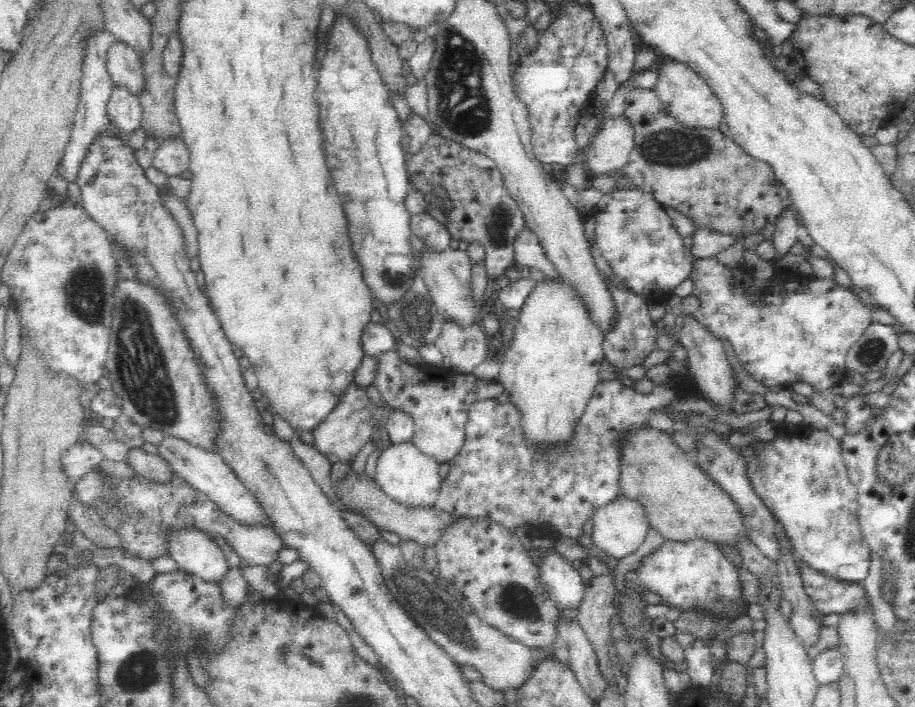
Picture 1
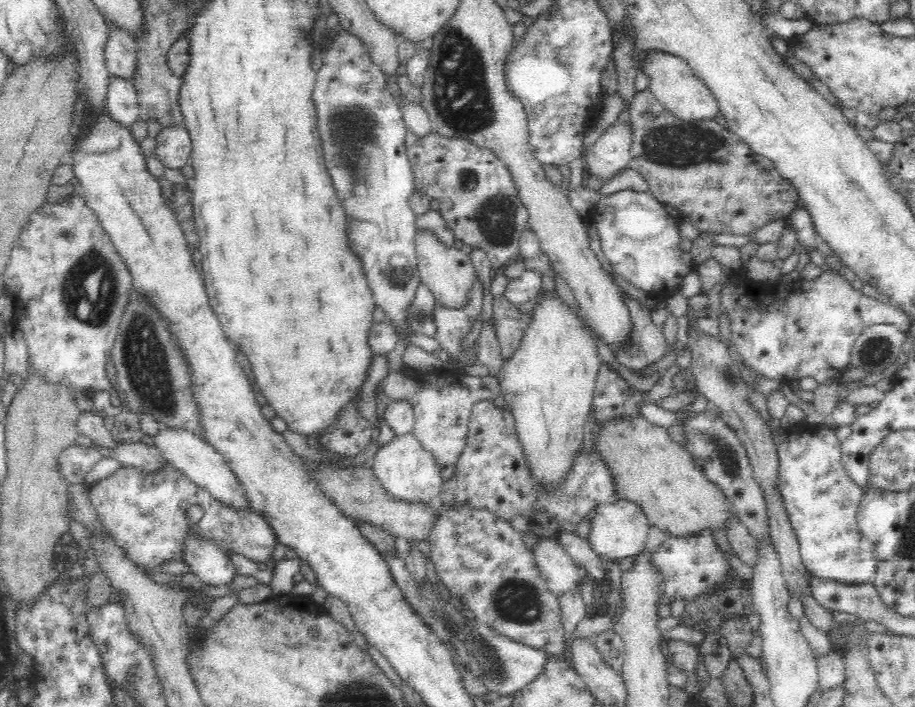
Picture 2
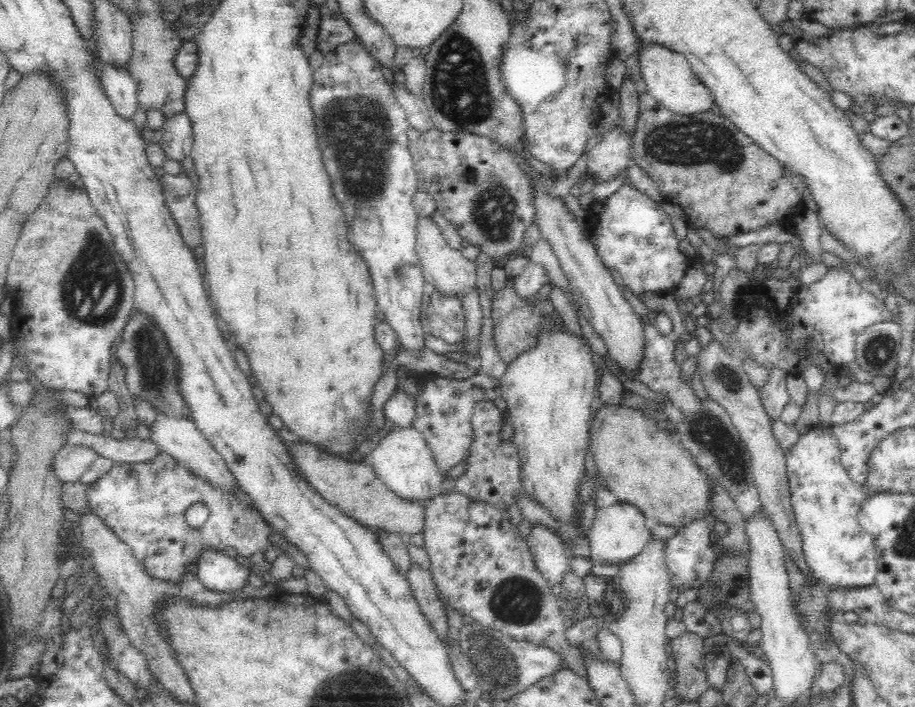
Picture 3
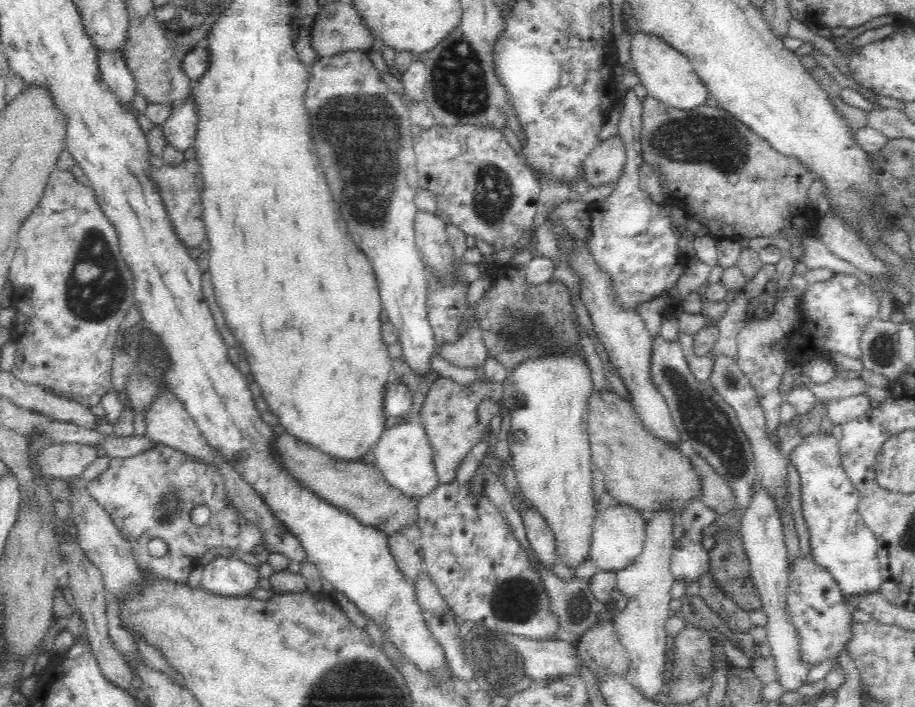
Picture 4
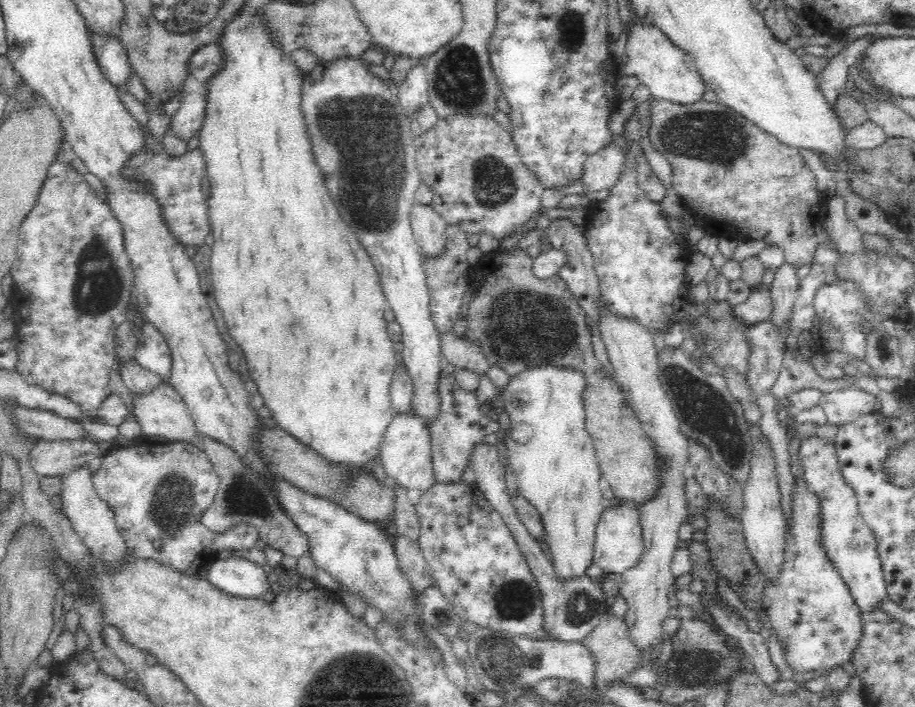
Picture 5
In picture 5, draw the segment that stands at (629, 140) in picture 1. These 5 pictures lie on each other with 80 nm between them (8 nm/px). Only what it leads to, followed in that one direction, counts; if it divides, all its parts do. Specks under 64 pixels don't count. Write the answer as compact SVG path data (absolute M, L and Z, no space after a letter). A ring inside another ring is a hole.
M613 143L589 156L584 163L583 172L579 178L583 188L588 192L612 189L623 174L625 155Z

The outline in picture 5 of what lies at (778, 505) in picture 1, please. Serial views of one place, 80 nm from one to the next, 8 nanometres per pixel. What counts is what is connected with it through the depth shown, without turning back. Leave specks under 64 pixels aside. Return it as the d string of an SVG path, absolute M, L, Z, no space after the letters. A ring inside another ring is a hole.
M816 435L802 440L801 464L806 483L810 483L822 499L823 545L862 612L878 612L882 609L882 602L889 597L877 541L860 515L854 489L839 475L836 455L832 441Z

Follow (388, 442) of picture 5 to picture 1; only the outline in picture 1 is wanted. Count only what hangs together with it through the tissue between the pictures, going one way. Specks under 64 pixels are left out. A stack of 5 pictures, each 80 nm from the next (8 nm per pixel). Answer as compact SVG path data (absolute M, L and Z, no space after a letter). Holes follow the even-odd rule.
M408 439L391 443L388 448L381 450L374 478L382 490L398 502L413 507L432 507L443 482L438 467L439 464L431 456L422 453L416 447L413 439Z

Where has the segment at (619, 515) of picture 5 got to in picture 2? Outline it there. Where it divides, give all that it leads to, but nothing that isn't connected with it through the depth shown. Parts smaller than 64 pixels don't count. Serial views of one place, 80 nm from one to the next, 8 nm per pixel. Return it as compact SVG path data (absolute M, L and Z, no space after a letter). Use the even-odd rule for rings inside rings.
M628 500L598 504L592 511L591 532L588 536L592 551L600 558L618 562L629 556L637 556L647 544L650 524L642 509Z

